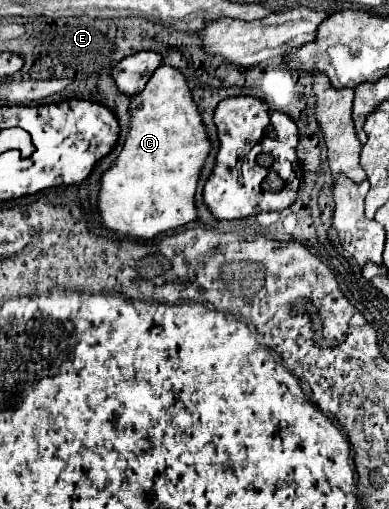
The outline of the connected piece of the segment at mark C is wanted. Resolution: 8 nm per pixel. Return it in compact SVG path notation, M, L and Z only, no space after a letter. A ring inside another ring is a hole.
M158 66L146 88L134 98L130 132L120 158L100 178L98 212L104 228L152 240L160 232L196 220L196 182L210 152L210 142L186 80L172 66Z

